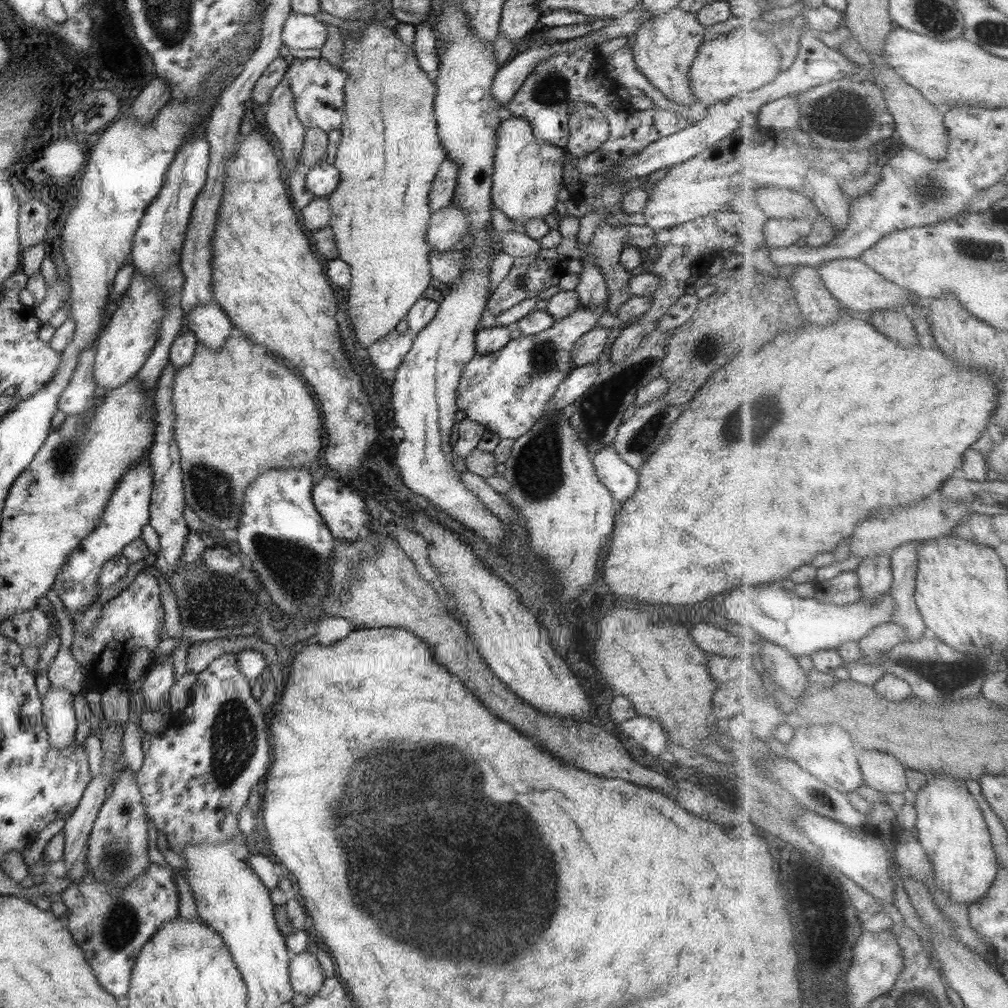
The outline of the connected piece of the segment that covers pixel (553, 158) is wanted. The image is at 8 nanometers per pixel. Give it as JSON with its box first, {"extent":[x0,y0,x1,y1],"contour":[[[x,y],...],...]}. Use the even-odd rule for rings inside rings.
{"extent":[491,114,566,224],"contour":[[[505,114],[503,121],[495,134],[494,168],[491,182],[492,204],[513,222],[526,224],[533,218],[546,218],[550,213],[558,210],[559,192],[563,187],[564,161],[566,152],[552,144],[539,142],[534,136],[532,127],[526,118]]]}

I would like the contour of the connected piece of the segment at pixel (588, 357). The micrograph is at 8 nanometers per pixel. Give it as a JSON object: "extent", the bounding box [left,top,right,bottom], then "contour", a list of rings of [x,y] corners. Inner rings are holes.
{"extent":[570,327,609,370],"contour":[[[595,327],[590,332],[586,332],[574,345],[573,352],[570,352],[572,370],[586,364],[597,363],[604,352],[609,334],[608,328]]]}

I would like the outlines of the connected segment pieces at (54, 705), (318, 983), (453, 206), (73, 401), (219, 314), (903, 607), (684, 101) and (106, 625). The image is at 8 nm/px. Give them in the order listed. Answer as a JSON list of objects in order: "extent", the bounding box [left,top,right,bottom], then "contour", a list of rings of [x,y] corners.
[{"extent":[42,685,77,749],"contour":[[[50,685],[42,697],[46,732],[53,749],[61,749],[75,740],[77,718],[73,709],[73,694],[66,689]]]},{"extent":[289,950,326,996],"contour":[[[307,950],[292,954],[289,973],[292,990],[304,996],[316,994],[322,988],[326,977],[314,953]]]},{"extent":[426,200,469,250],"contour":[[[453,200],[446,208],[431,214],[426,229],[426,242],[432,250],[454,250],[469,232],[467,212]]]},{"extent":[58,342,97,415],"contour":[[[97,342],[80,351],[78,366],[70,377],[70,382],[58,397],[58,410],[67,415],[88,413],[96,404],[94,392],[97,382],[94,380],[93,367],[96,357]]]},{"extent":[184,301,235,350],"contour":[[[214,301],[192,307],[184,319],[189,330],[196,336],[197,343],[212,350],[222,348],[235,328],[226,312]]]},{"extent":[893,540,930,640],"contour":[[[917,540],[903,544],[893,552],[895,583],[893,597],[897,602],[893,622],[909,630],[909,640],[920,640],[930,629],[918,604],[918,574],[921,565],[920,551],[925,541]]]},{"extent":[631,7,703,108],"contour":[[[679,7],[662,12],[658,16],[651,16],[643,10],[643,15],[647,16],[647,20],[635,32],[635,41],[631,48],[638,70],[670,102],[692,108],[697,100],[690,84],[689,70],[698,54],[699,46],[703,43],[703,24],[690,11],[684,11]]]},{"extent":[71,570,167,692],"contour":[[[144,570],[140,572],[140,574],[132,580],[132,583],[121,591],[118,596],[110,599],[106,604],[103,604],[99,621],[95,624],[93,632],[89,632],[89,634],[75,634],[71,646],[74,658],[80,663],[86,678],[89,680],[90,690],[98,690],[98,692],[101,692],[109,686],[117,685],[118,683],[125,684],[124,672],[126,667],[129,665],[133,654],[142,647],[144,647],[149,654],[150,663],[148,669],[163,663],[167,659],[167,655],[164,653],[155,653],[158,644],[162,641],[161,636],[159,636],[159,630],[164,627],[163,616],[164,609],[162,601],[160,601],[160,584],[150,572]]]}]

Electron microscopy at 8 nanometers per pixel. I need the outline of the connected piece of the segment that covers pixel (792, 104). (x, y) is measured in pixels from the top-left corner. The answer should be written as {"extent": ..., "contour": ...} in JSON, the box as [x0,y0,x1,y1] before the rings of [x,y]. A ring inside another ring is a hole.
{"extent":[759,96,802,131],"contour":[[[796,96],[774,100],[768,106],[764,106],[759,116],[759,126],[774,131],[786,131],[786,128],[798,126],[802,112],[800,101]]]}

